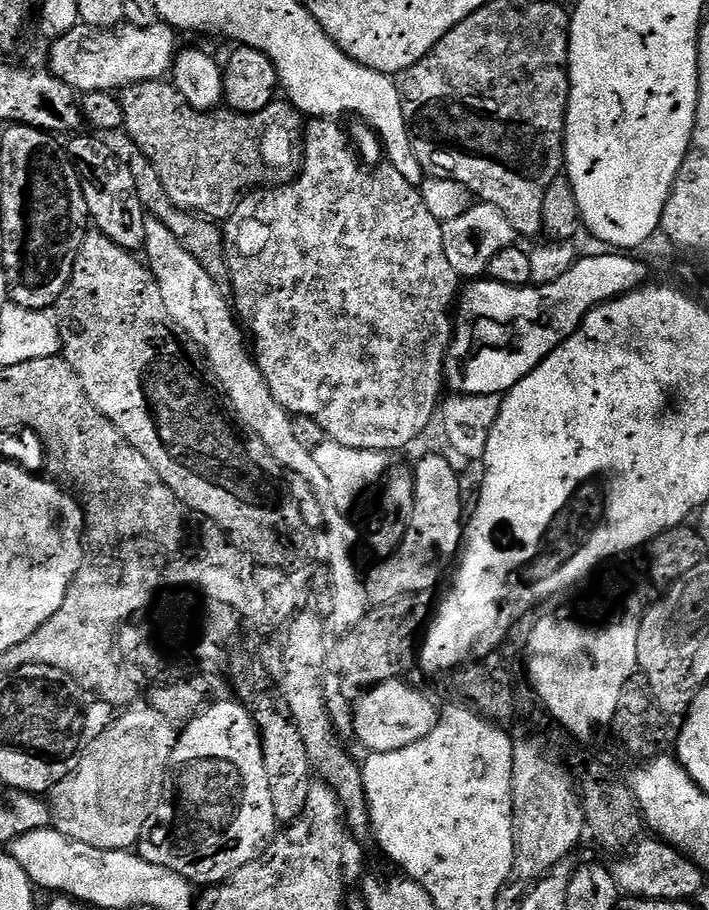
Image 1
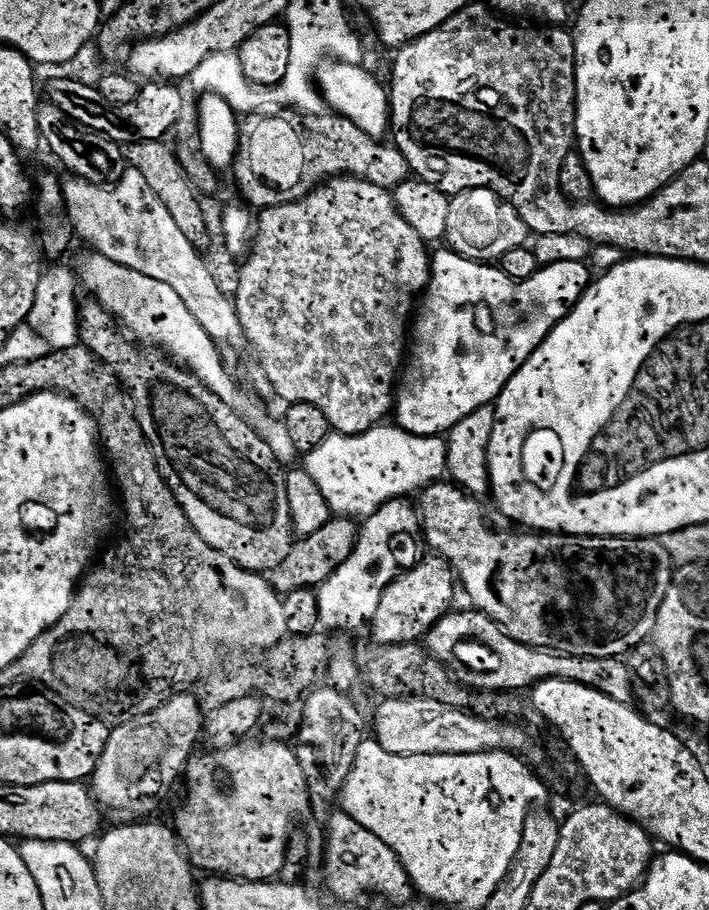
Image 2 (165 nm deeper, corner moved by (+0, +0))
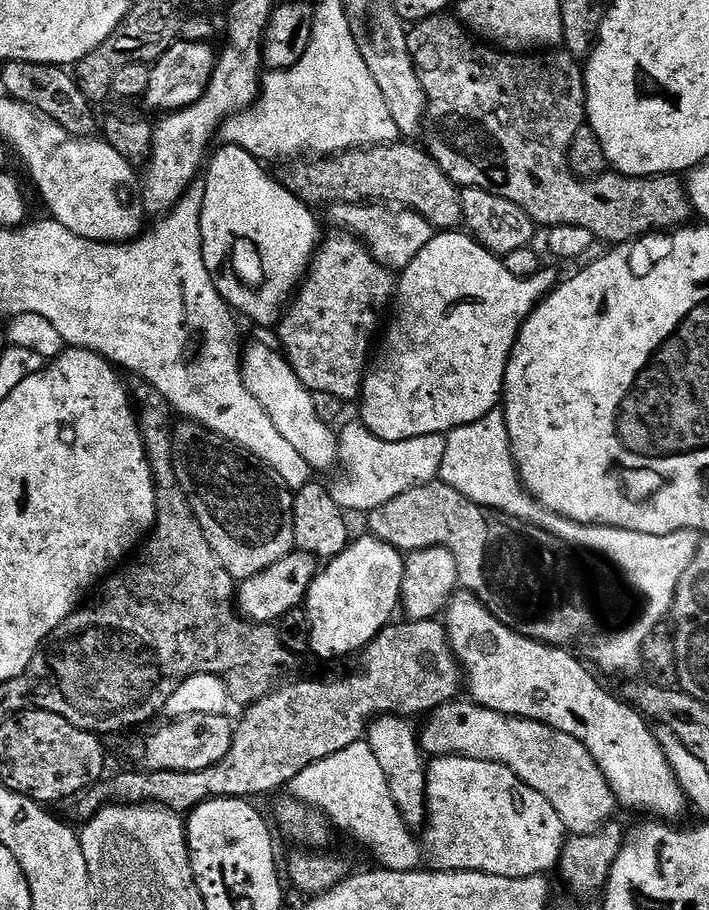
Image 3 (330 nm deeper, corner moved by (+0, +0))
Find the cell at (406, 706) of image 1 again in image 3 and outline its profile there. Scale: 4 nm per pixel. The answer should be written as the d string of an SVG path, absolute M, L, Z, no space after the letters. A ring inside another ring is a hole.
M453 702L443 704L440 708L432 709L428 720L424 724L424 729L419 729L420 751L429 757L440 756L469 756L475 760L489 760L500 763L512 771L526 786L538 790L558 810L558 818L562 818L565 829L569 833L581 836L596 832L613 819L612 811L617 811L618 805L616 795L610 790L602 770L598 770L598 762L578 742L578 738L570 738L570 734L562 734L562 730L554 730L537 720L527 720L521 716L507 716L501 712L495 712L489 708L484 708L475 702L460 704Z

